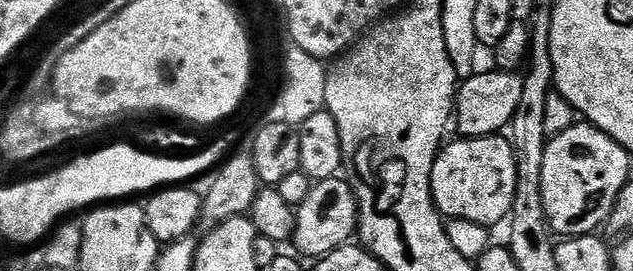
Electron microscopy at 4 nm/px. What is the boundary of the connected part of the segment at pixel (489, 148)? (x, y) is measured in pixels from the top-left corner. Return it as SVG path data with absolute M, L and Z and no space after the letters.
M495 134L454 138L439 151L432 166L430 192L434 196L434 205L443 217L495 226L513 213L518 155L514 152L513 143L504 137Z

